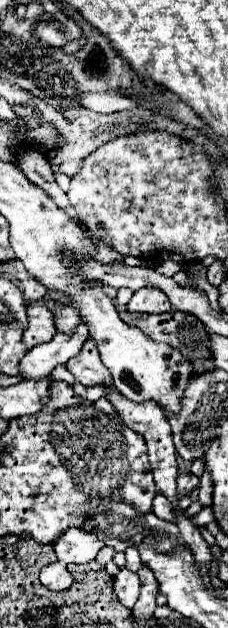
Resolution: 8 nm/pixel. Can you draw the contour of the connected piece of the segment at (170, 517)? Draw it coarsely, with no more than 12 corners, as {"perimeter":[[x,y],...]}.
{"perimeter":[[155,495],[153,513],[159,519],[177,521],[175,507],[163,495]]}

